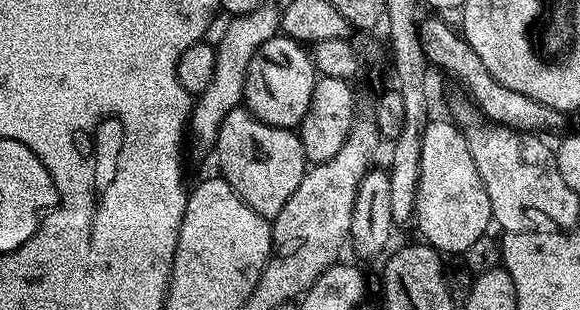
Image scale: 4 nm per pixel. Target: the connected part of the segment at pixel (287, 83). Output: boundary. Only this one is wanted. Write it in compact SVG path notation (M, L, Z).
M285 36L273 38L259 48L256 56L252 56L252 64L248 64L245 109L269 126L301 127L315 81L314 59L307 47Z

